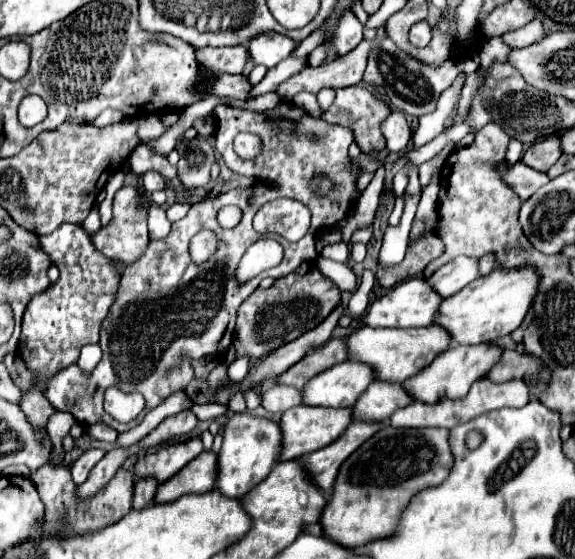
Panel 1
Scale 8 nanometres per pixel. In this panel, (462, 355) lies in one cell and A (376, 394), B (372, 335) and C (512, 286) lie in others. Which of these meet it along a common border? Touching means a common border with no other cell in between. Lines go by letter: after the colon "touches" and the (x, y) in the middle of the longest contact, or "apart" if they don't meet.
A: touches (407, 393)
B: touches (427, 363)
C: touches (472, 345)

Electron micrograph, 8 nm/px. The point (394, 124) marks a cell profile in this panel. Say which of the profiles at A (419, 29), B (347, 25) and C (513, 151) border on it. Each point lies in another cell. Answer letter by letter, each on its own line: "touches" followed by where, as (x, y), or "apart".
A: apart
B: apart
C: apart

